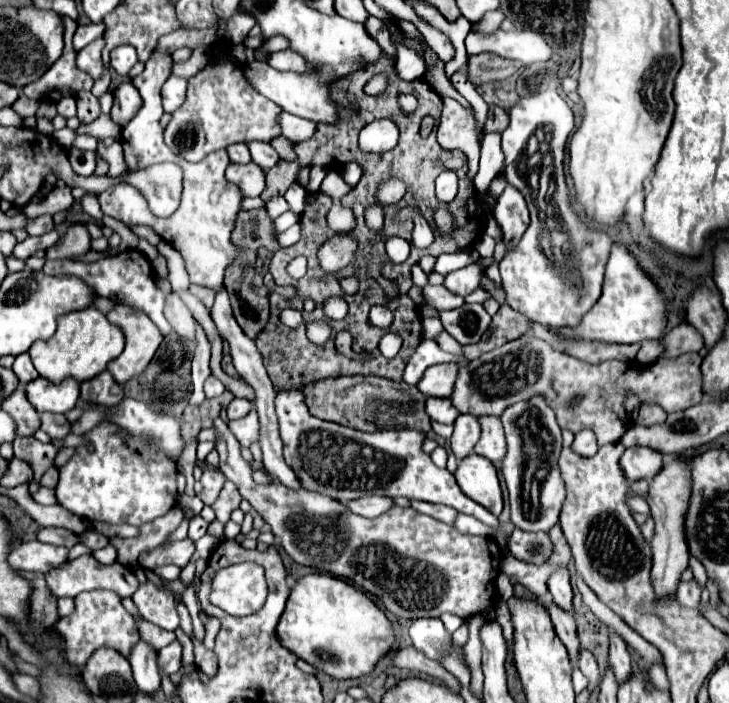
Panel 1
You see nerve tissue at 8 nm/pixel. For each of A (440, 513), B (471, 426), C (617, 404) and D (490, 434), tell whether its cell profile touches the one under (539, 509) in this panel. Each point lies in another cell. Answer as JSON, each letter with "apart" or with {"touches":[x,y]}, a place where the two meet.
{"A":"apart","B":"apart","C":{"touches":[546,405]},"D":{"touches":[504,437]}}

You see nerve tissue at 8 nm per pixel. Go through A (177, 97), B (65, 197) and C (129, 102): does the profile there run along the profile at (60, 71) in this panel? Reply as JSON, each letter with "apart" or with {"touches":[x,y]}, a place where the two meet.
{"A":"apart","B":"apart","C":"apart"}

